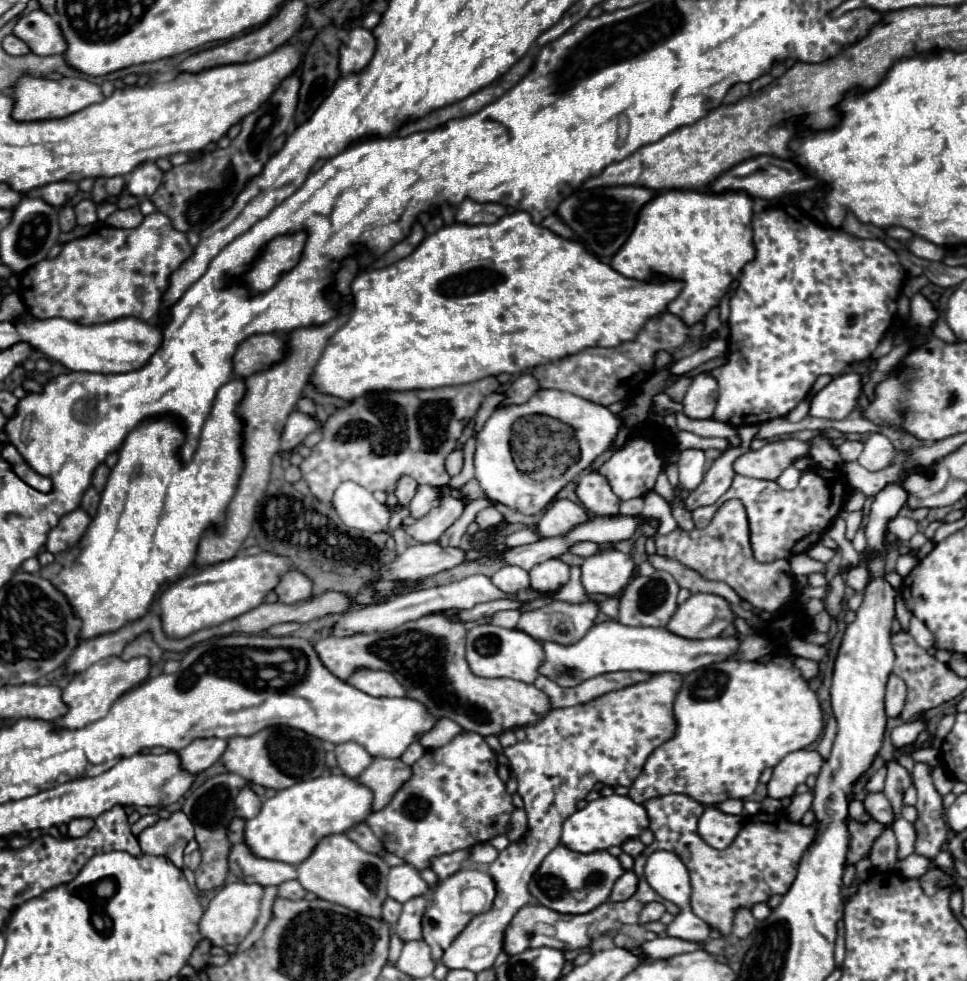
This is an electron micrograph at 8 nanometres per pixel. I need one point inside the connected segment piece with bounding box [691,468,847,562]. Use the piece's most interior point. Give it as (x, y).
(784, 523)

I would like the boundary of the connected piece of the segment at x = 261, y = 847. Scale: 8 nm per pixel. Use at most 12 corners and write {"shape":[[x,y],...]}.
{"shape":[[343,774],[267,798],[245,822],[257,858],[301,864],[371,814]]}

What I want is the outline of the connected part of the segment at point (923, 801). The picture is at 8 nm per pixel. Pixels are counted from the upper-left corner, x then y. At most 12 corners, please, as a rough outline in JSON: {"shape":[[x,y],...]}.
{"shape":[[915,764],[915,852],[937,856],[947,840],[941,794],[931,768]]}

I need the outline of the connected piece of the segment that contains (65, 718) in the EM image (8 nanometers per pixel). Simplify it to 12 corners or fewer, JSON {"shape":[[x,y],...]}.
{"shape":[[147,658],[99,660],[63,690],[55,730],[101,720],[147,678]]}

